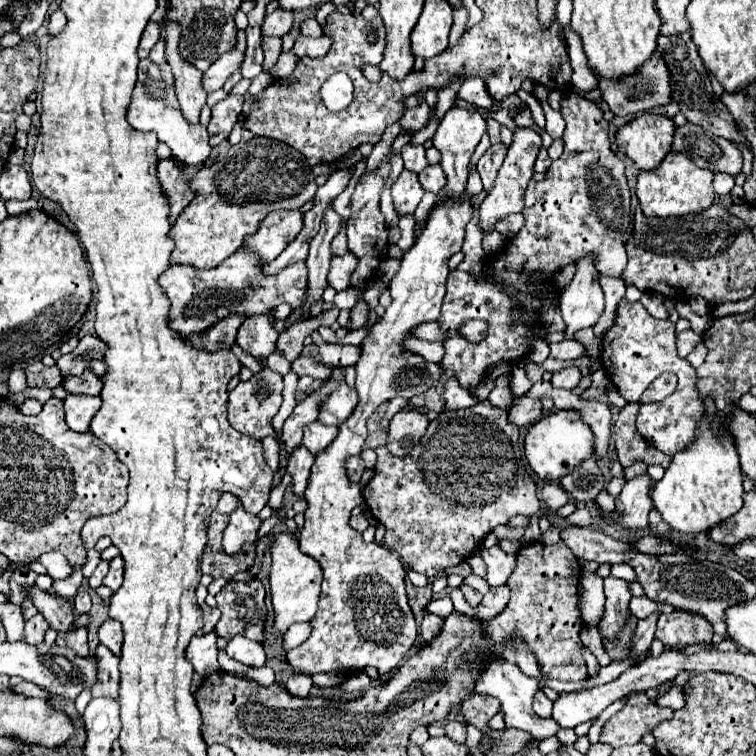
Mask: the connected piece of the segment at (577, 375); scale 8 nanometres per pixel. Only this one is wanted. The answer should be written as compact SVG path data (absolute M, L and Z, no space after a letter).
M572 365L572 367L560 369L560 371L556 371L556 373L552 375L552 387L574 389L574 387L578 387L580 379L582 379L582 373L580 373L580 369L578 369L576 365Z

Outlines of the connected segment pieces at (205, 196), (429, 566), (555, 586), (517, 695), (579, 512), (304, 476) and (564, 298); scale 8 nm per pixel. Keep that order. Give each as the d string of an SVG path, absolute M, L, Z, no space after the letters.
M254 137L248 143L230 147L226 159L202 167L190 181L190 187L198 195L172 225L170 235L176 241L176 249L170 263L192 265L196 269L220 265L244 245L244 239L258 229L270 211L300 209L312 201L318 189L314 177L306 157L282 141Z
M478 401L476 405L468 407L468 409L458 409L458 411L442 411L434 421L430 421L424 437L420 439L420 443L402 459L394 459L394 469L390 469L390 451L386 447L378 447L376 449L376 455L378 455L378 463L374 467L374 477L370 479L370 483L364 487L362 495L364 495L364 503L368 505L370 513L374 515L374 519L378 519L384 527L386 527L386 535L384 535L384 543L398 551L404 559L404 563L418 571L418 573L424 573L428 577L436 575L438 571L442 569L448 569L448 567L454 567L462 561L466 561L478 547L480 547L480 541L486 533L490 533L494 527L498 525L504 525L508 523L510 517L516 517L516 515L524 515L524 517L530 517L534 513L538 513L540 509L540 501L536 497L536 485L534 481L528 477L526 473L526 467L524 467L524 453L522 453L522 445L520 445L520 431L514 423L508 421L508 411L506 409L500 409L500 407L494 407L490 401Z
M564 541L556 545L522 545L518 551L518 563L508 579L508 587L512 589L508 607L492 621L484 621L488 637L512 647L512 631L518 629L526 645L536 653L538 665L544 669L548 679L586 679L586 663L582 657L580 639L584 619L578 607L580 573L580 561L574 557L574 553L570 553Z
M502 659L490 661L486 665L486 669L484 669L484 673L478 677L478 685L476 685L476 693L492 695L492 697L496 697L500 701L500 705L502 705L500 709L504 711L504 717L506 717L504 721L506 721L508 727L516 727L516 729L528 731L534 739L544 741L544 739L556 735L560 725L556 721L552 721L552 719L542 719L542 717L538 717L532 711L532 699L534 699L536 691L538 691L538 681L532 679L532 677L526 677L518 669L518 665L514 665L514 663L506 661L506 659L504 661Z
M580 507L580 509L576 509L576 511L568 517L568 523L570 523L570 525L578 525L578 527L590 527L590 525L592 525L592 515L590 515L588 509Z
M300 445L288 459L288 473L292 475L292 495L296 497L304 495L312 463L314 463L314 455L304 445Z
M594 255L580 257L576 261L576 273L570 285L560 291L560 311L566 323L566 339L574 339L574 333L584 327L594 327L604 311L604 293L598 283L598 269L594 267Z

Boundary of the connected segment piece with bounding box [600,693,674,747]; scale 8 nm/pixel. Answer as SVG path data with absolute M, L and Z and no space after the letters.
M634 693L634 697L628 697L628 703L604 723L600 743L608 743L612 747L634 745L646 733L652 733L658 721L666 721L672 713L674 711L670 707L658 707L650 701L646 693Z

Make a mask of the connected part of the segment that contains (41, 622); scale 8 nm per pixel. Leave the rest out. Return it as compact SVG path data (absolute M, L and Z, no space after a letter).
M40 613L34 615L30 621L26 621L26 643L30 643L30 645L42 643L46 629L48 629L46 619Z

